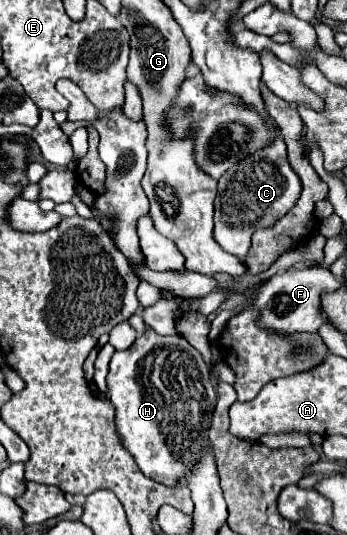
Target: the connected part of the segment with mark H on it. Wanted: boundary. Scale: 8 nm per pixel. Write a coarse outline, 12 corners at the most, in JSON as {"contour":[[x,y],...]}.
{"contour":[[183,337],[111,357],[116,431],[143,475],[185,483],[217,403]]}

